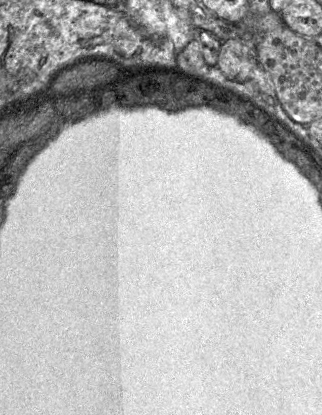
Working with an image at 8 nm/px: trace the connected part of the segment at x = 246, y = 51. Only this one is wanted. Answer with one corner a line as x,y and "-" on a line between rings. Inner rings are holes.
253,39
222,41
216,67
233,81
247,81
258,64

